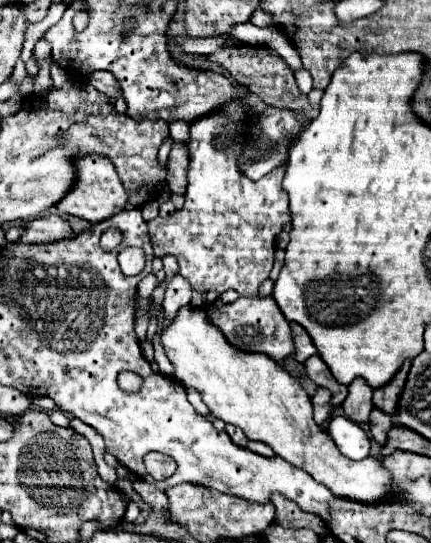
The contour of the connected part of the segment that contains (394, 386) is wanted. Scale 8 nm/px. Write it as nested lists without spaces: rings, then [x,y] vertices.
[[[406,359],[404,365],[398,369],[398,373],[396,373],[386,385],[374,389],[374,395],[372,395],[372,403],[374,403],[374,407],[382,409],[382,411],[388,413],[388,415],[394,415],[398,397],[400,397],[400,393],[402,393],[402,389],[404,389],[406,375],[408,375],[408,371],[410,371],[410,363],[412,363],[412,361]]]

